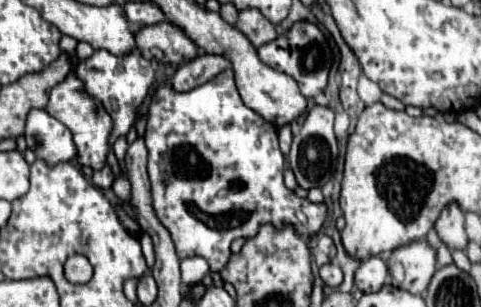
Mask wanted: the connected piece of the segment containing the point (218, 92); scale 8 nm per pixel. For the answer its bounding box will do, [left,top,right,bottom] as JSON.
[145,68,327,272]

